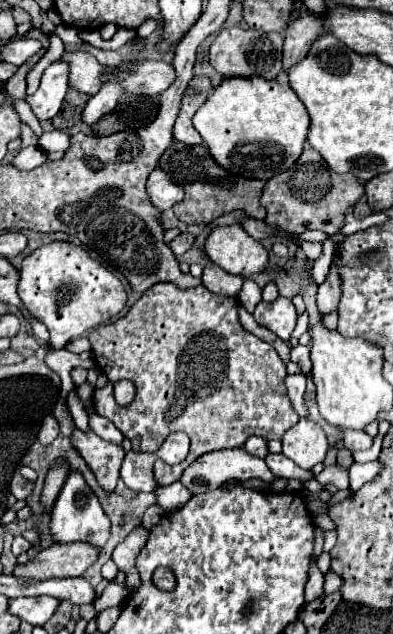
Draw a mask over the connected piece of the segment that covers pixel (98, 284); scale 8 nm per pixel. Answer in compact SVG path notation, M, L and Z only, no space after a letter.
M52 241L24 257L18 295L26 309L48 327L48 343L54 349L62 349L68 341L106 323L126 303L126 291L120 279L94 261L80 245L70 241Z

